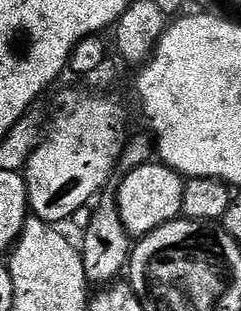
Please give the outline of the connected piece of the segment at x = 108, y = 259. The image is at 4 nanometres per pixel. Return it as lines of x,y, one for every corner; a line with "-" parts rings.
130,135
122,145
120,158
114,166
114,175
105,182
95,205
92,207
93,215
89,223
83,227
85,234
79,241
79,249
83,260
83,268
90,283
109,284
122,277
126,269
129,255
131,253
131,239
123,220
119,216
117,207
118,190
121,187
123,177
128,175
137,166
144,166
153,156
153,142
148,136

